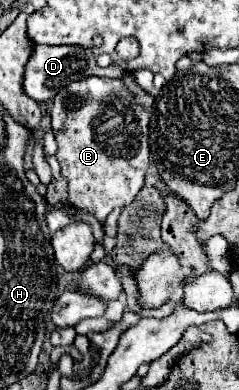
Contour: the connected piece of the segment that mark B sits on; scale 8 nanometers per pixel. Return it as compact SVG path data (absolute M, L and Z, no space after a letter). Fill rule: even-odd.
M98 76L72 82L54 96L50 118L58 142L56 158L62 176L68 180L70 202L94 214L100 222L104 222L114 208L130 206L144 186L148 170L150 116L134 102L124 82Z

